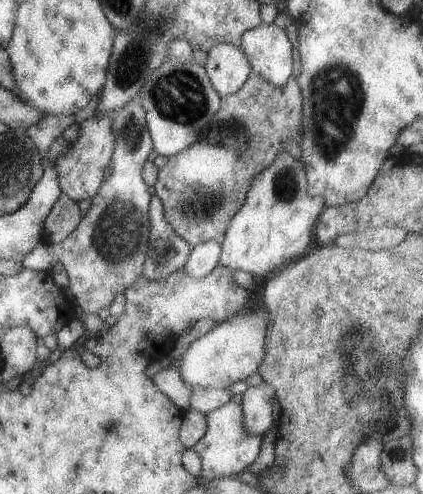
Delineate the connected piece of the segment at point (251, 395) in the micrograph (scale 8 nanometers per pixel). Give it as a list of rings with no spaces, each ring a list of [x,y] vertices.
[[[262,382],[259,386],[249,387],[243,394],[241,408],[242,424],[246,434],[263,436],[274,425],[272,401],[275,389]]]

